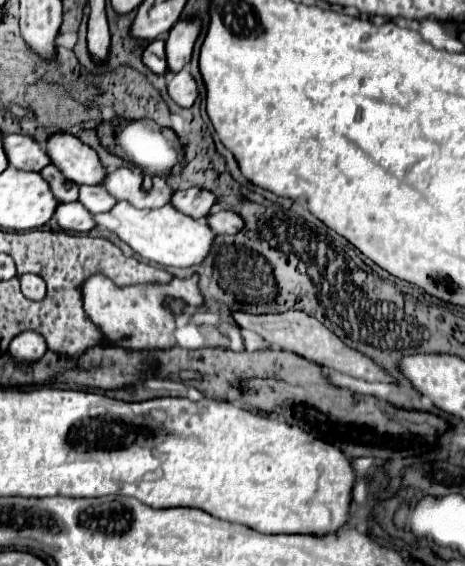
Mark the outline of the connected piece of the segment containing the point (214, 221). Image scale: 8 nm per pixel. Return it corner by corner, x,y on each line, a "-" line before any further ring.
218,211
218,213
208,217
208,225
218,235
232,235
244,227
244,219
234,211

